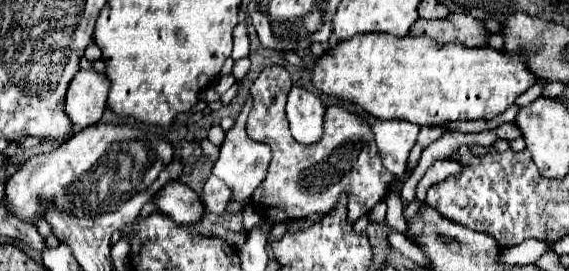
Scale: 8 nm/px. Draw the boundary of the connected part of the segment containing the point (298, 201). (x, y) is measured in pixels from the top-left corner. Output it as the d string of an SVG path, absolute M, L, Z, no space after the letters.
M267 66L251 86L253 106L247 118L247 134L251 138L261 138L261 142L273 150L269 174L253 192L253 206L257 210L267 208L267 222L279 224L317 212L325 214L345 192L349 196L349 222L355 222L385 198L385 192L389 192L389 182L395 180L393 174L381 164L381 156L377 158L371 126L367 124L367 118L359 118L341 106L329 106L323 140L313 146L297 144L285 116L291 86L291 76L283 66Z

